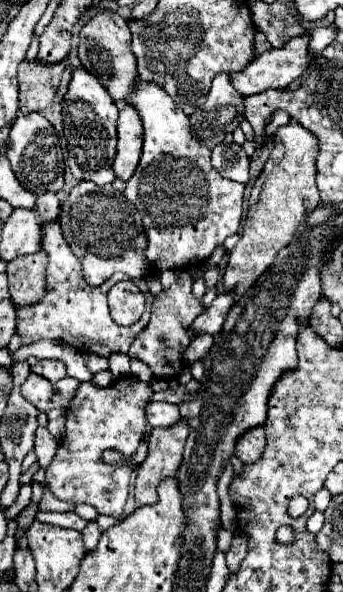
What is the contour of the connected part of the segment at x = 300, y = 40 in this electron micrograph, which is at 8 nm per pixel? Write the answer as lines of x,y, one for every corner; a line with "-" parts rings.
304,34
304,36
298,36
298,38
292,38
286,46
282,48
272,48
260,56
256,56
252,62
248,62
248,66
244,66
240,72
232,72
230,74
230,80
232,80
232,86
242,94
242,96
250,96
250,94
258,94
258,92
264,92
264,90
270,90
270,88
288,88
288,84
292,80
296,80
310,64
310,58
308,58
308,42
310,42
310,36

